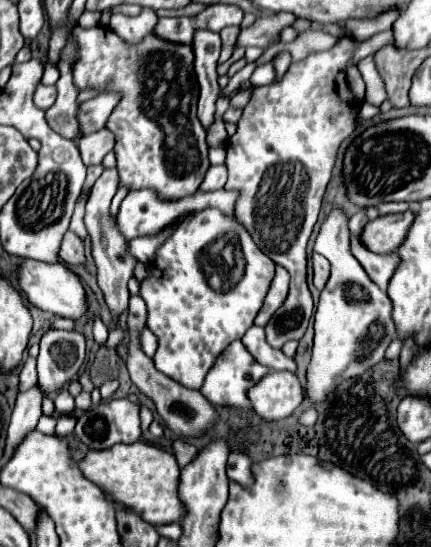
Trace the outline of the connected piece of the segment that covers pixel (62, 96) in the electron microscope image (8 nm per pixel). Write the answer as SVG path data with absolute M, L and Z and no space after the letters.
M68 40L66 48L62 50L60 62L58 62L58 70L60 70L60 78L56 82L58 88L58 98L54 102L52 108L46 110L46 120L50 124L52 130L56 130L58 134L62 134L68 140L78 142L80 140L80 130L78 130L78 90L72 84L72 62L76 58L76 46L72 44L72 40Z

